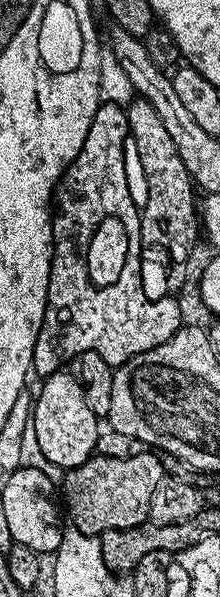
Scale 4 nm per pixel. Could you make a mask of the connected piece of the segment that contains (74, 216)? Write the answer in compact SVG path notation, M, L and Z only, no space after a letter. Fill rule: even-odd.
M102 102L97 108L95 117L91 121L91 129L87 133L87 141L83 141L83 149L79 149L79 157L71 161L65 172L61 174L61 182L57 184L55 192L55 210L52 212L53 220L53 264L49 274L49 292L47 293L47 305L45 306L45 316L43 325L39 329L39 337L35 341L33 350L32 370L39 373L38 376L44 377L53 375L56 371L62 370L79 353L84 351L97 351L103 361L107 361L110 367L116 369L122 363L126 363L131 357L139 353L147 353L147 349L155 349L163 345L174 335L183 325L181 311L177 308L177 303L173 299L157 299L152 303L145 299L145 291L141 288L141 283L137 278L141 275L141 251L143 244L141 242L141 216L139 214L138 204L133 204L133 195L129 192L129 175L125 172L125 151L127 155L127 140L130 138L129 122L125 116L125 107L119 103Z

